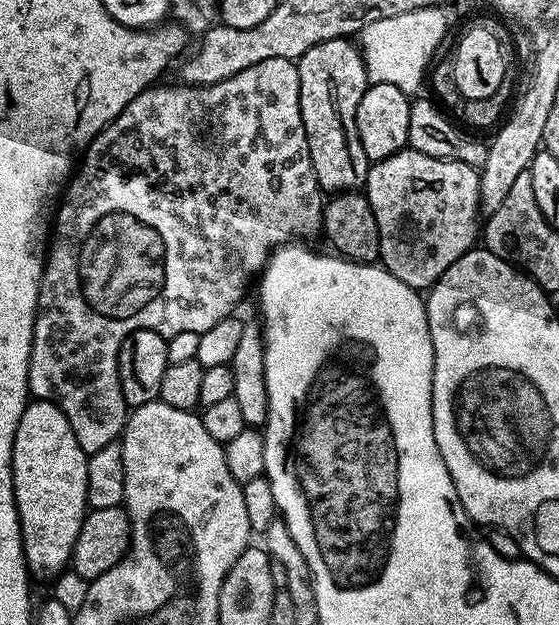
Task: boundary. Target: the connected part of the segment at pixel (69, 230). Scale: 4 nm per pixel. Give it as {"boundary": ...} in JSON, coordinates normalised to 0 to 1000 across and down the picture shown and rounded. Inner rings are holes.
{"boundary":[[[472,94],[472,101],[458,101],[458,107],[444,107],[385,136],[286,134],[243,152],[243,158],[236,158],[236,165],[229,165],[229,171],[222,171],[208,190],[195,194],[168,218],[145,246],[136,275],[116,298],[93,354],[93,378],[75,426],[75,454],[68,458],[68,501],[61,506],[50,622],[63,637],[88,638],[107,650],[136,696],[136,709],[143,709],[157,728],[206,710],[225,685],[229,650],[211,603],[211,568],[218,546],[233,533],[245,526],[268,526],[301,542],[322,530],[347,530],[351,534],[372,530],[395,509],[413,506],[422,498],[419,494],[431,482],[445,446],[467,438],[490,398],[524,386],[556,384],[555,379],[571,378],[576,368],[583,322],[551,242],[551,216],[544,210],[537,178],[537,120],[528,99]],[[381,181],[390,181],[390,238],[374,238],[361,227],[361,198]]]}

